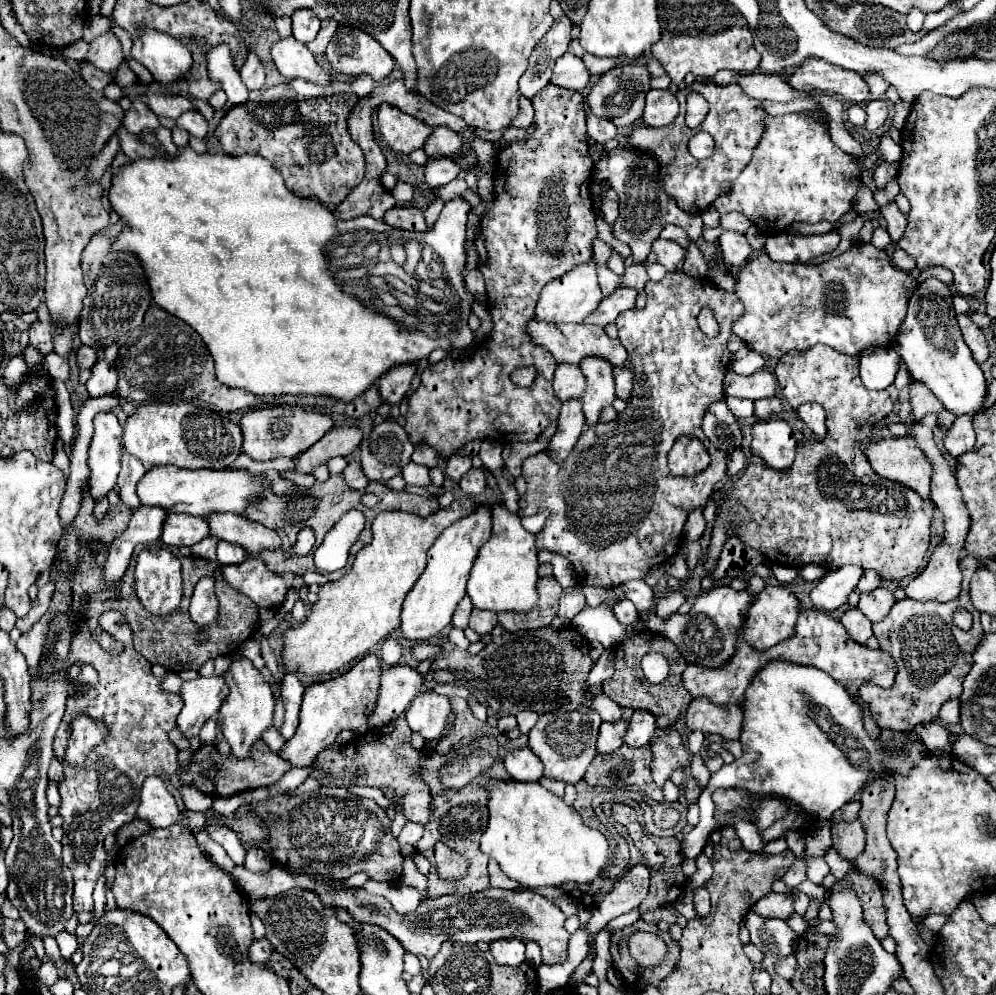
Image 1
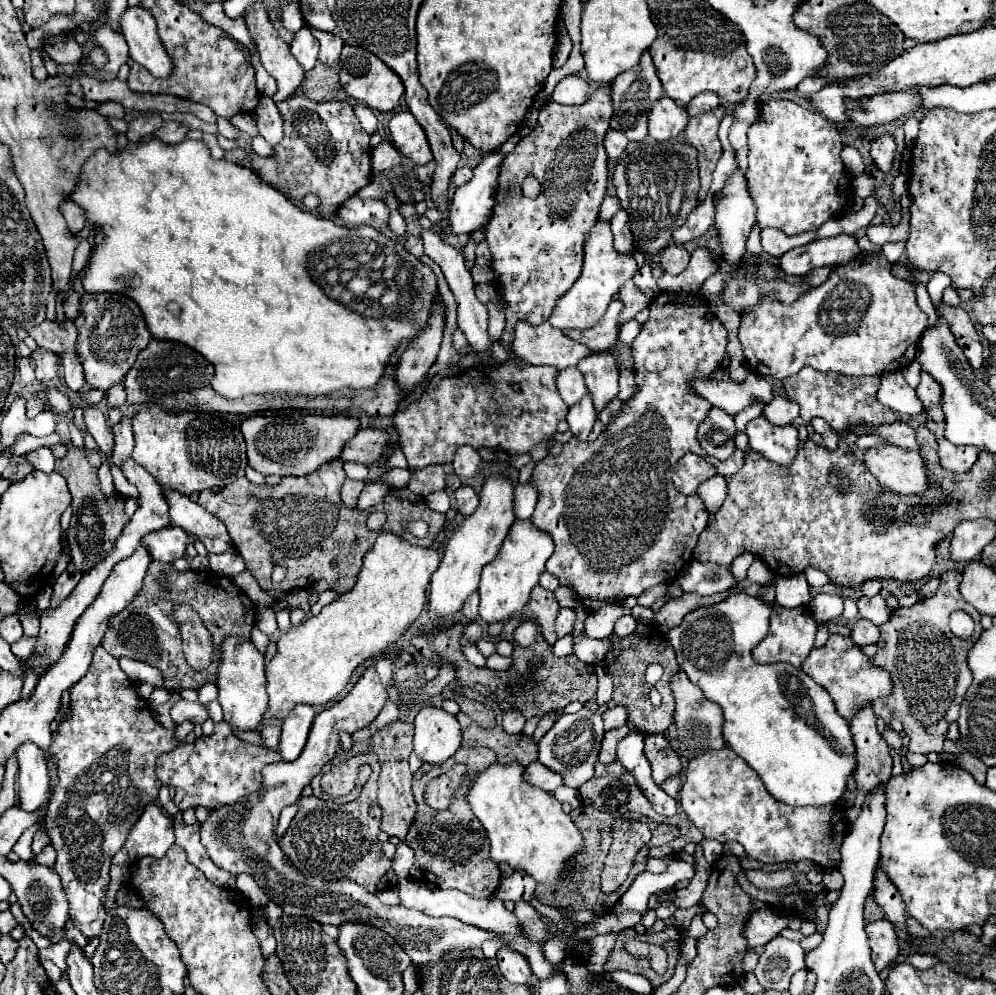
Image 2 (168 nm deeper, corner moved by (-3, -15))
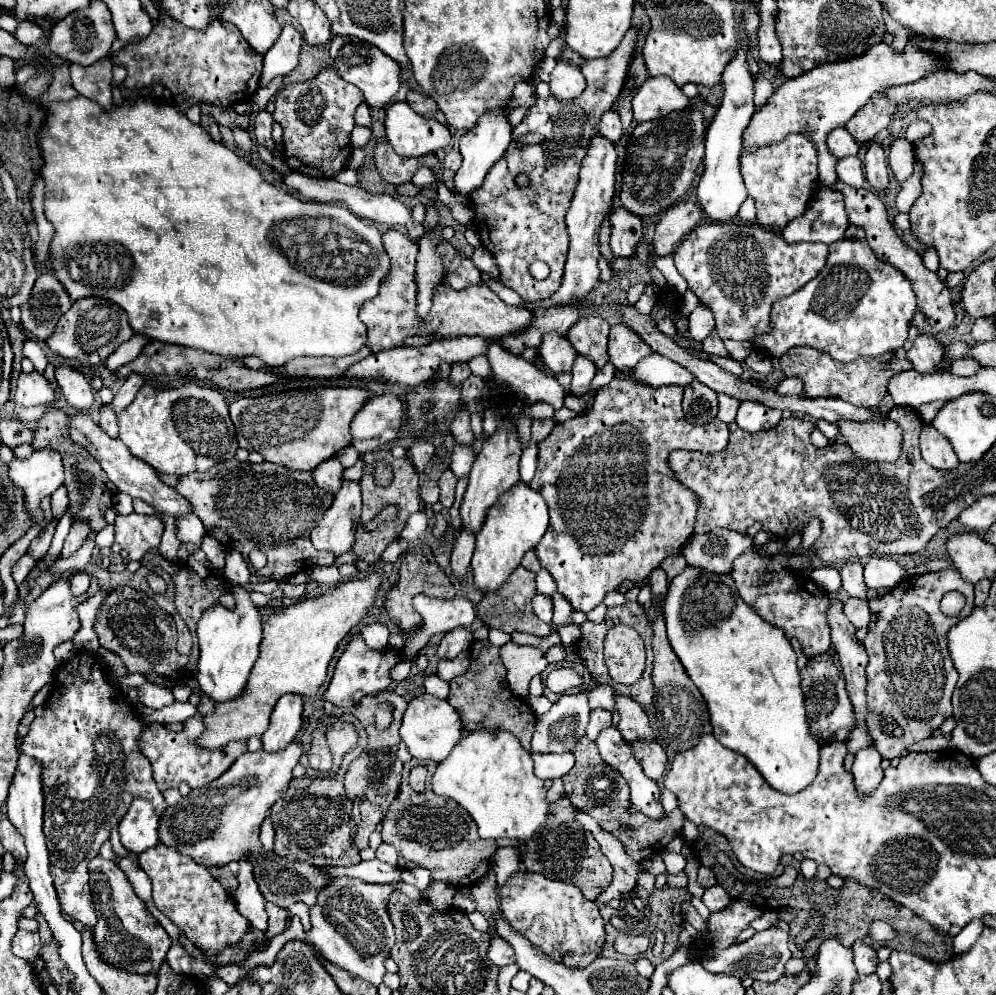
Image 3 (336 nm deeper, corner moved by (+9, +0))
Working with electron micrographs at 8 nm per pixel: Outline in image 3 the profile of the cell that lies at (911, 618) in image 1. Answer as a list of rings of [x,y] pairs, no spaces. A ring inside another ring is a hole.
[[[955,568],[927,572],[927,574],[919,574],[919,576],[907,576],[907,580],[903,580],[899,586],[889,590],[885,596],[869,600],[873,620],[871,620],[869,632],[863,640],[863,646],[869,654],[867,688],[865,688],[869,713],[866,722],[873,745],[881,752],[883,758],[891,760],[895,756],[901,756],[901,752],[907,746],[929,738],[951,716],[951,694],[953,694],[953,688],[957,684],[957,670],[949,658],[947,632],[951,626],[955,626],[959,620],[971,614],[971,610],[975,606],[973,600],[975,600],[973,584],[967,584],[967,580],[963,580]],[[953,590],[961,592],[967,598],[967,602],[965,602],[965,608],[961,610],[959,616],[949,617],[939,610],[939,602],[947,592],[953,592]],[[885,718],[893,718],[893,724],[903,728],[903,734],[899,737],[885,734],[881,730],[881,722]]]

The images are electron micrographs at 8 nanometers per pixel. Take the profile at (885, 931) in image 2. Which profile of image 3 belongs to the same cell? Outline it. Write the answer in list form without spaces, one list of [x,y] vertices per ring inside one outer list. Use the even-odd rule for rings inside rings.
[[[857,940],[853,946],[853,960],[855,960],[855,968],[859,974],[873,974],[879,960],[877,960],[877,952],[867,946],[863,940]]]

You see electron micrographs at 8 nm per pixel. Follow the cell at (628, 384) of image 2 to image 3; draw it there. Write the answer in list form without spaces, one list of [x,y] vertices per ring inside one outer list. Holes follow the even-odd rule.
[[[615,324],[609,332],[609,360],[617,370],[631,370],[651,348],[627,326]]]

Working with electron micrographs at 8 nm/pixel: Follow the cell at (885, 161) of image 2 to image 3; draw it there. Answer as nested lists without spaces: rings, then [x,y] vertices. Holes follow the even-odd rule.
[[[867,144],[865,154],[865,178],[877,192],[889,190],[889,170],[885,162],[885,150],[881,144]]]

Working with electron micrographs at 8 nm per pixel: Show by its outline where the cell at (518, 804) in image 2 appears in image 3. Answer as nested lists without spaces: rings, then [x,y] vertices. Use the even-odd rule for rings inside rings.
[[[481,728],[469,732],[459,740],[449,758],[437,766],[431,786],[435,794],[459,802],[471,814],[481,838],[515,838],[525,842],[547,820],[547,790],[533,774],[531,752],[507,730],[491,732]]]

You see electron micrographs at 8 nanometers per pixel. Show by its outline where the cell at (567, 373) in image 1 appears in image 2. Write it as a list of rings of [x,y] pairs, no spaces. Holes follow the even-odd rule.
[[[569,367],[569,369],[563,369],[559,371],[557,375],[557,389],[561,393],[561,399],[571,407],[573,403],[577,403],[585,393],[587,393],[587,387],[585,387],[585,381],[583,381],[583,375],[577,367]]]

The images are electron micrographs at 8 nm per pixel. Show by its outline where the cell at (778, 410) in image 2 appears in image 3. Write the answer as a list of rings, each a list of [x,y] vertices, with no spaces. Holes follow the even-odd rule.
[[[785,378],[775,390],[779,394],[803,394],[803,382],[799,378]]]

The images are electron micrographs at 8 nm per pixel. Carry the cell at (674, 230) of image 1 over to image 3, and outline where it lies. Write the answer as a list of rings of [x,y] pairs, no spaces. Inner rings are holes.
[[[711,222],[711,224],[699,224],[675,250],[673,254],[675,266],[679,274],[687,280],[689,290],[699,296],[699,304],[709,308],[717,322],[717,334],[721,338],[729,340],[749,340],[755,342],[755,330],[761,330],[763,334],[769,332],[769,318],[771,308],[777,298],[785,298],[799,288],[803,288],[809,280],[813,280],[825,266],[827,258],[827,246],[825,244],[787,244],[783,236],[779,236],[779,230],[763,228],[757,222]],[[715,264],[715,272],[697,272],[701,266]]]

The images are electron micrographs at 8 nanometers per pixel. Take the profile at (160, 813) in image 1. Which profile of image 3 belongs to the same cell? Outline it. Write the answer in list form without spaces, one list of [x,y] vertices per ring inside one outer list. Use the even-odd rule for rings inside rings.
[[[133,800],[127,814],[119,822],[119,834],[121,844],[127,848],[127,852],[141,854],[147,848],[153,848],[157,840],[157,826],[159,816],[155,814],[153,806],[147,800]]]

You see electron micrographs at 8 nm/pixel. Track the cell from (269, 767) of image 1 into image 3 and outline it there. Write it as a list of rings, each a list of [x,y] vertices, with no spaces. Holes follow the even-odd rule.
[[[195,714],[185,722],[183,732],[171,732],[163,728],[161,724],[147,724],[139,736],[139,748],[141,752],[151,760],[153,766],[153,778],[157,782],[157,788],[161,792],[169,788],[177,788],[179,782],[187,782],[191,788],[201,788],[213,780],[217,780],[229,766],[243,754],[247,752],[245,742],[231,742],[223,748],[217,750],[207,750],[195,744],[199,732],[203,732],[203,716]]]

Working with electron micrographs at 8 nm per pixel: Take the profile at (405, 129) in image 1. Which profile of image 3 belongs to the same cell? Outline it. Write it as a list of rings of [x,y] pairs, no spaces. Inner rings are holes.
[[[393,102],[387,108],[385,134],[387,134],[387,140],[393,146],[393,150],[405,158],[435,154],[435,152],[439,152],[451,144],[451,132],[447,126],[443,126],[435,118],[425,118],[425,116],[417,114],[415,110],[411,110],[411,106],[407,102]]]

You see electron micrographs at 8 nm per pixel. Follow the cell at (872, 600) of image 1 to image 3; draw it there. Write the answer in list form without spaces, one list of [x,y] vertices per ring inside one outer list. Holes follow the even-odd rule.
[[[847,562],[845,566],[841,566],[839,574],[843,578],[843,590],[849,596],[865,598],[867,586],[865,586],[865,580],[863,580],[863,564],[861,562]]]

